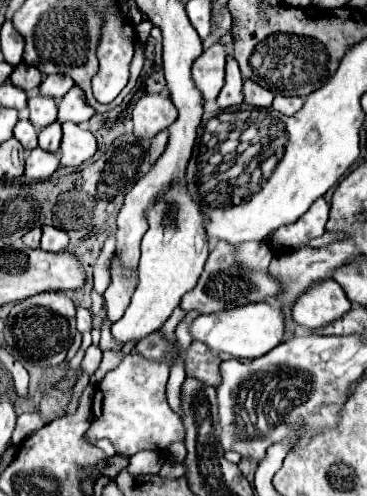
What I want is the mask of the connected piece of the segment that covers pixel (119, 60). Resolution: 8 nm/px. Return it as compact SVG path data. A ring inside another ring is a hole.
M109 16L107 20L109 24L103 26L103 40L97 48L101 68L93 76L93 94L101 104L113 102L127 86L135 42L135 32L129 20L121 22Z

